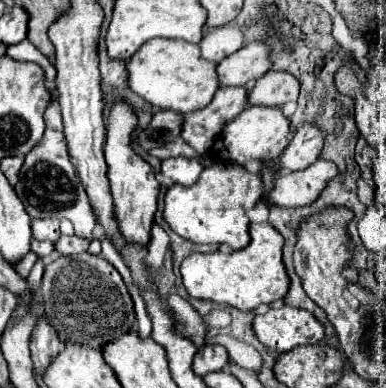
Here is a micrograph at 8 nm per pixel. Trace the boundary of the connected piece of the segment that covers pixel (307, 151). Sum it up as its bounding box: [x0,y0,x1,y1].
[274,122,324,172]

